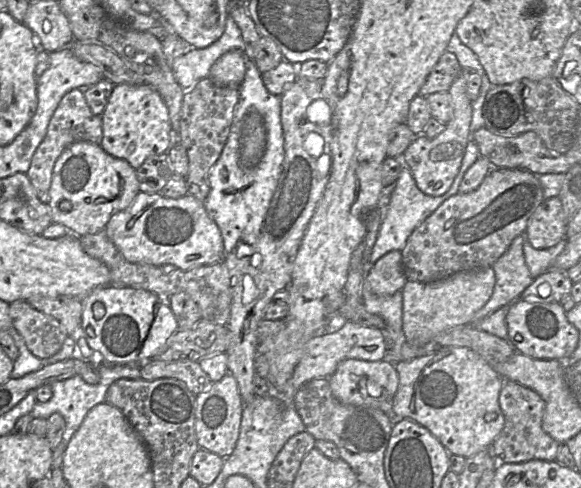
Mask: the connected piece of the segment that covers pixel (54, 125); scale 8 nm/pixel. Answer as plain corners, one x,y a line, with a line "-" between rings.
73,89
69,91
62,98
55,110
49,122
46,136
34,153
30,168
26,173
42,203
48,204
50,201
49,190
51,187
54,165
63,151
71,144
81,141
101,145
102,138
102,116
92,113
82,89

